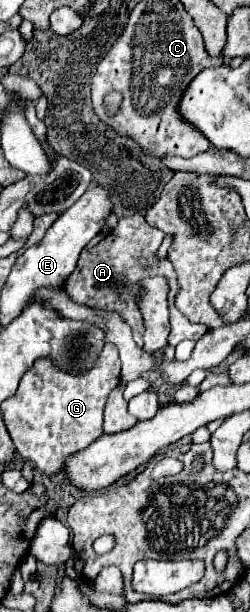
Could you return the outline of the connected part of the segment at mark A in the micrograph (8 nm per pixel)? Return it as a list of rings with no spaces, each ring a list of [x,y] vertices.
[[[156,228],[156,234],[146,236],[146,246],[144,246],[144,240],[140,240],[142,234],[138,236],[130,236],[130,240],[122,246],[116,246],[116,242],[112,244],[112,234],[110,234],[110,240],[108,236],[98,244],[94,246],[92,250],[82,250],[82,256],[78,260],[78,266],[76,270],[70,274],[68,278],[68,286],[66,286],[66,292],[70,294],[70,298],[78,304],[86,304],[86,306],[92,306],[92,308],[102,308],[102,310],[108,310],[108,312],[118,312],[126,324],[132,328],[132,336],[134,336],[134,342],[138,348],[142,348],[142,314],[140,314],[140,306],[138,306],[138,294],[140,294],[140,282],[144,278],[150,278],[150,276],[164,276],[168,278],[168,286],[170,286],[170,292],[168,292],[168,308],[170,308],[170,346],[176,346],[178,342],[190,338],[190,340],[200,340],[208,328],[204,324],[192,324],[188,322],[176,308],[174,308],[174,294],[176,294],[176,282],[172,278],[176,278],[176,272],[172,268],[172,262],[162,262],[158,260],[154,254],[158,252],[160,244],[162,244],[162,238],[164,238],[164,232],[160,232]]]

